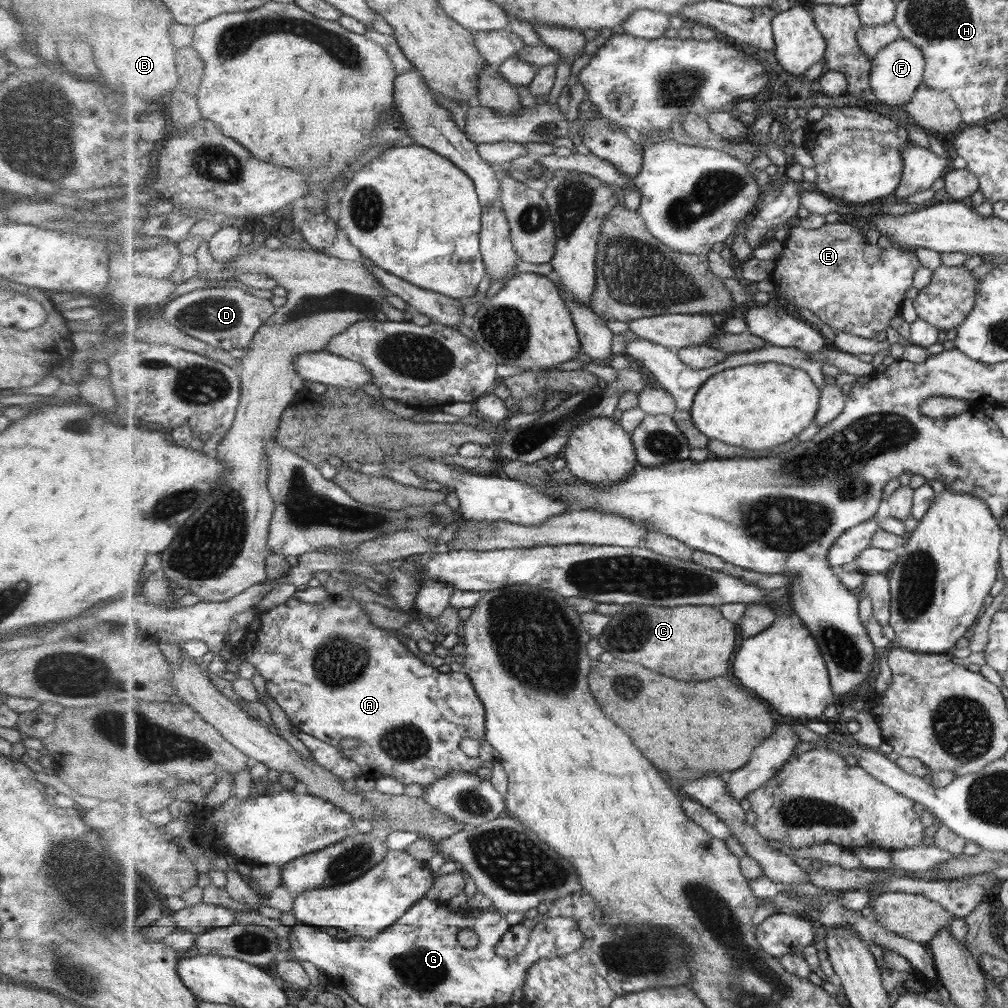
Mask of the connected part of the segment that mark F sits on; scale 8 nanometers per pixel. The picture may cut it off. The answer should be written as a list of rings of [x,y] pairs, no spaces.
[[[903,37],[883,48],[872,61],[874,67],[870,74],[871,88],[881,104],[903,106],[911,101],[924,83],[926,57],[923,50]]]

